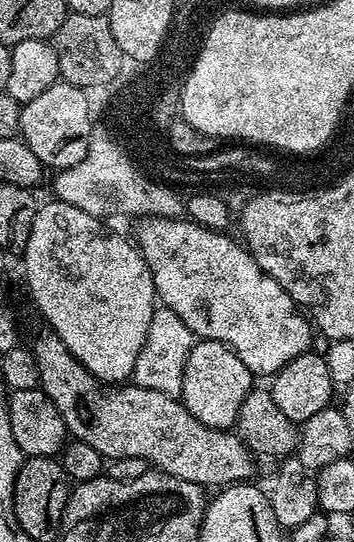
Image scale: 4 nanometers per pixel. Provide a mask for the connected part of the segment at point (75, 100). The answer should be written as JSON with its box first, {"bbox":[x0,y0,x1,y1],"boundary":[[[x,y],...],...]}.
{"bbox":[20,83,91,171],"boundary":[[[59,83],[48,87],[36,99],[25,102],[20,115],[20,137],[26,146],[40,159],[47,170],[59,171],[75,167],[89,150],[91,124],[86,112],[86,102],[73,85]]]}

